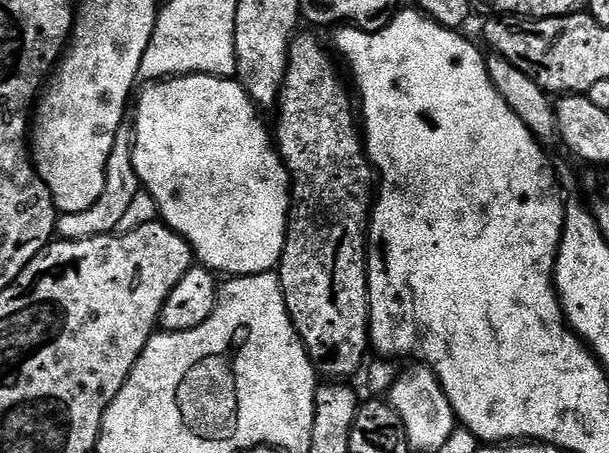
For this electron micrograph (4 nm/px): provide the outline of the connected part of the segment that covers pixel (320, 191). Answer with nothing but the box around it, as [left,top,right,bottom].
[275,33,375,379]

